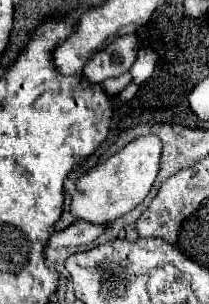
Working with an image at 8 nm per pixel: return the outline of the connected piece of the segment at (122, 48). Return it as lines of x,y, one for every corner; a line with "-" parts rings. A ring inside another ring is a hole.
136,36
118,38
108,48
100,50
92,60
88,60
82,74
92,84
100,84
106,78
120,76
120,74
128,72
130,66
134,64
138,48
140,48
140,44
138,44

